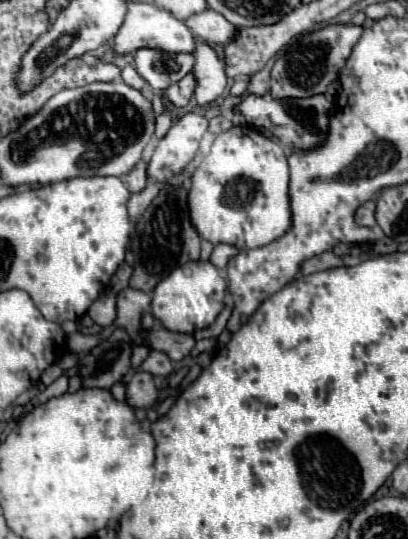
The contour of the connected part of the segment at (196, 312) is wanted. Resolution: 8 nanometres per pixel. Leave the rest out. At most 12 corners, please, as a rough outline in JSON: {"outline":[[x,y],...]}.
{"outline":[[186,262],[154,288],[152,314],[194,334],[216,320],[226,280]]}

